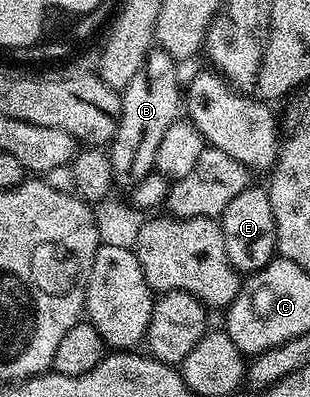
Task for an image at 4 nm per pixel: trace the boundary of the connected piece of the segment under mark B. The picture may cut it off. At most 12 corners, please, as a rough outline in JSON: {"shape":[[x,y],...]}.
{"shape":[[159,46],[121,92],[107,148],[118,189],[154,171],[183,108],[178,61]]}

